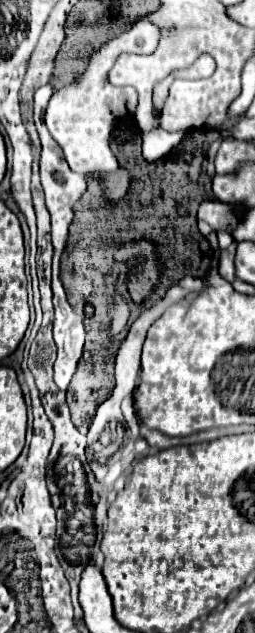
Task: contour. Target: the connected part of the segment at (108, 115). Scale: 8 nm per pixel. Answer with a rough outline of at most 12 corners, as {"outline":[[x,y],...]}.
{"outline":[[146,18],[90,54],[56,90],[46,126],[74,172],[112,172],[110,134],[138,92],[107,76],[122,52],[150,54]]}

